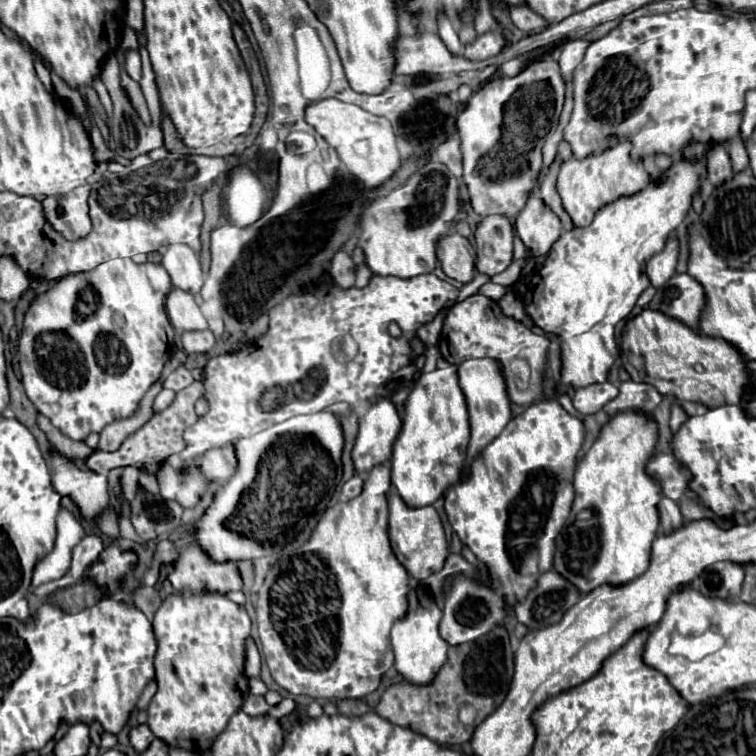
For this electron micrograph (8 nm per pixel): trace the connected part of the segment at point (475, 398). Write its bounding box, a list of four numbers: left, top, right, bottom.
[459,358,511,470]

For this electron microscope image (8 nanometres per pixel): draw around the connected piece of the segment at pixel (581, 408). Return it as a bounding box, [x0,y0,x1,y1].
[573,382,619,416]

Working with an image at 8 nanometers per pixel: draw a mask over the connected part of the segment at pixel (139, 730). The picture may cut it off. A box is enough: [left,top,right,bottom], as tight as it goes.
[129,724,153,752]

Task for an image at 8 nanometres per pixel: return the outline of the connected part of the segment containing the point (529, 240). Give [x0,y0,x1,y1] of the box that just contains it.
[517,194,561,256]

